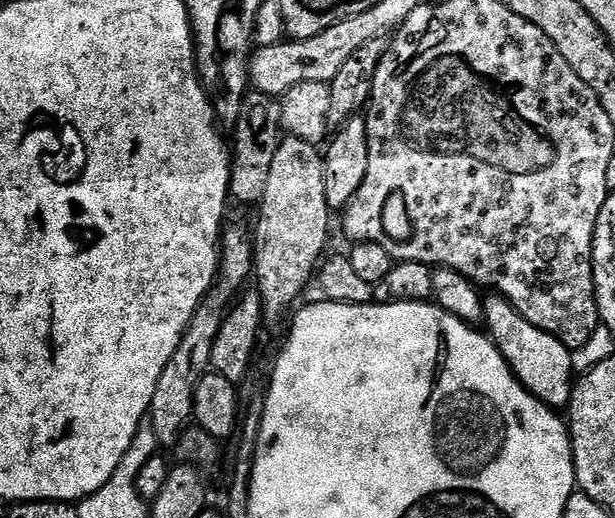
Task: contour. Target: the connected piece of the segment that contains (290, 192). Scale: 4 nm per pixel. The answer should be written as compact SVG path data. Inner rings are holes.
M292 137L282 138L279 153L275 153L275 161L271 164L271 173L267 176L267 189L259 204L261 212L257 215L257 231L255 227L255 289L263 301L266 324L277 323L285 314L288 316L294 310L293 302L304 293L309 278L312 275L314 278L326 254L331 212L327 205L327 193L323 182L324 164L325 157L318 144Z

